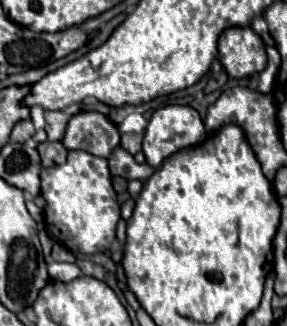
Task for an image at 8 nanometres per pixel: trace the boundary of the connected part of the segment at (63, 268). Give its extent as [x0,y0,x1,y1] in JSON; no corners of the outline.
[48,261,80,283]

